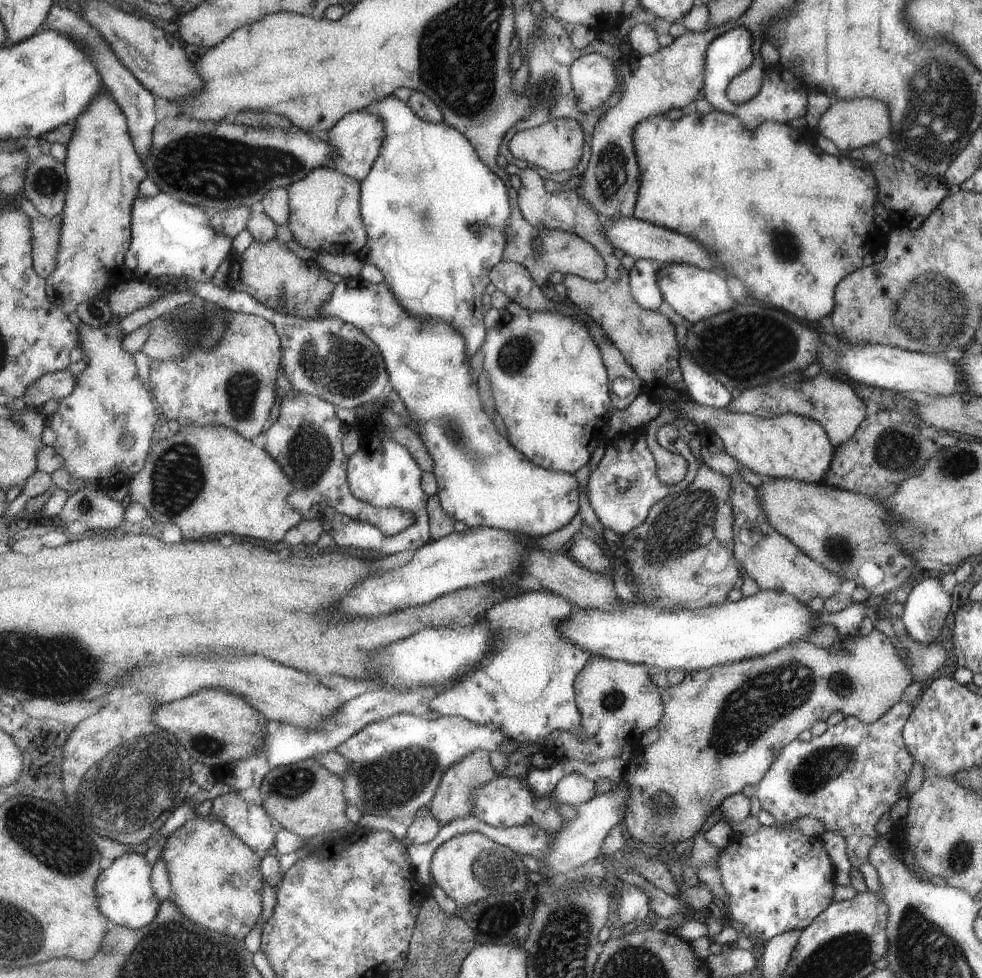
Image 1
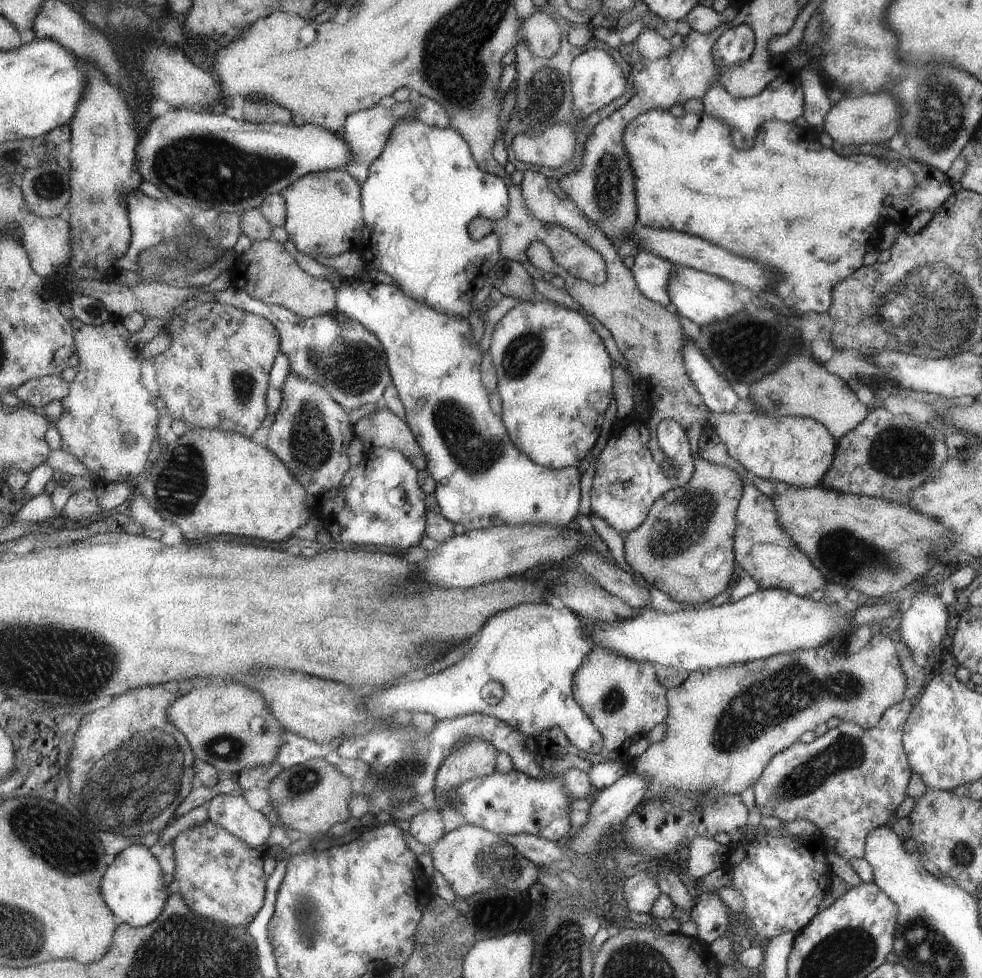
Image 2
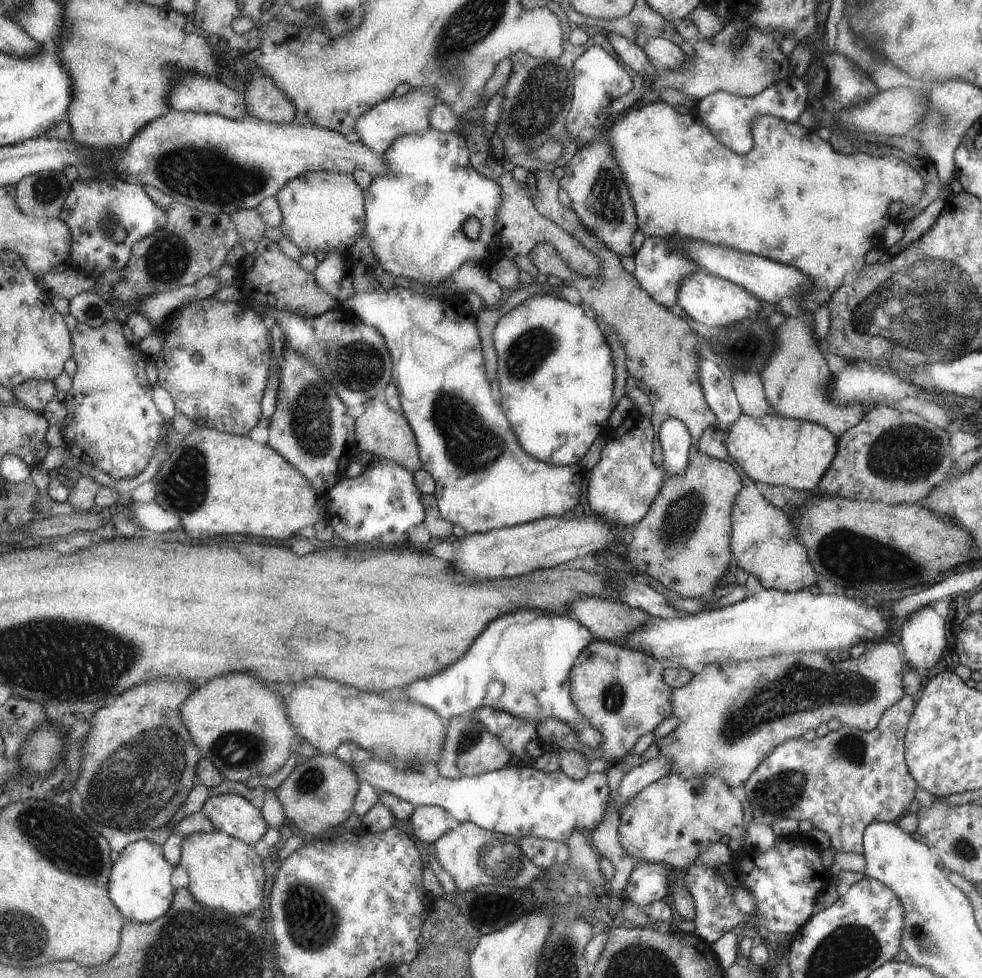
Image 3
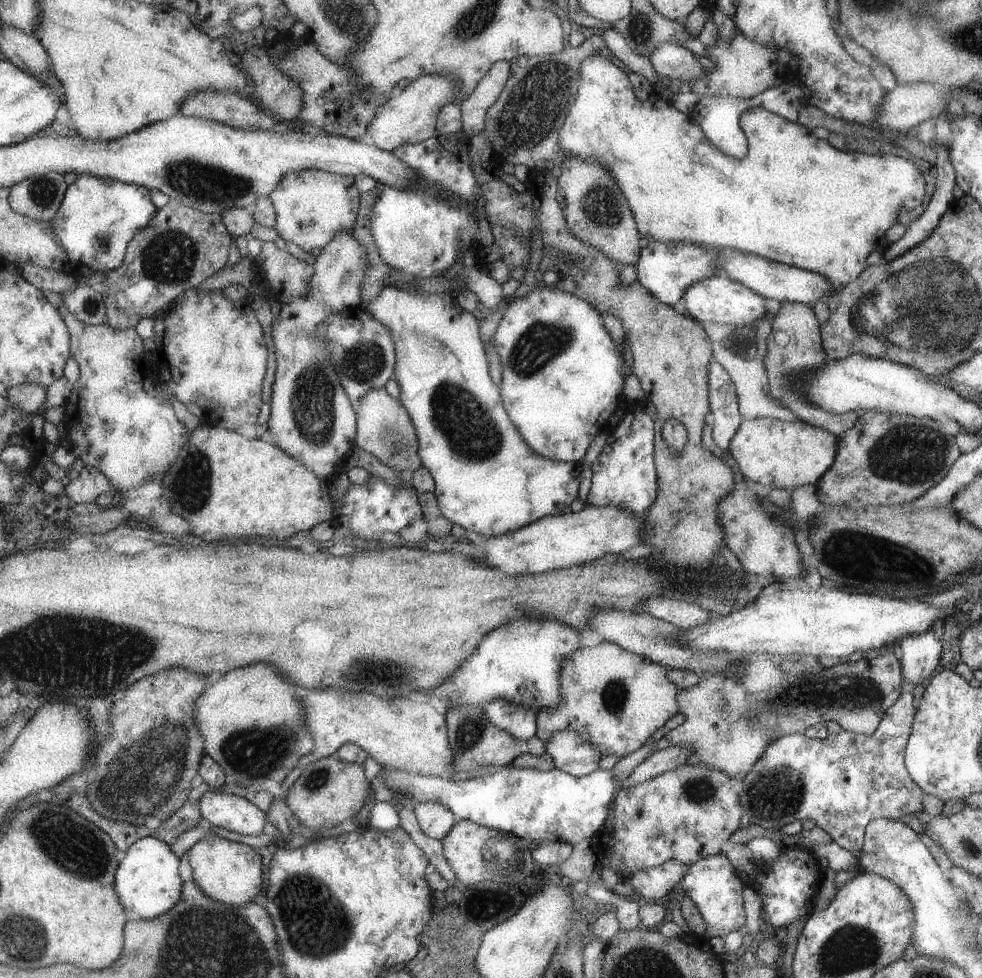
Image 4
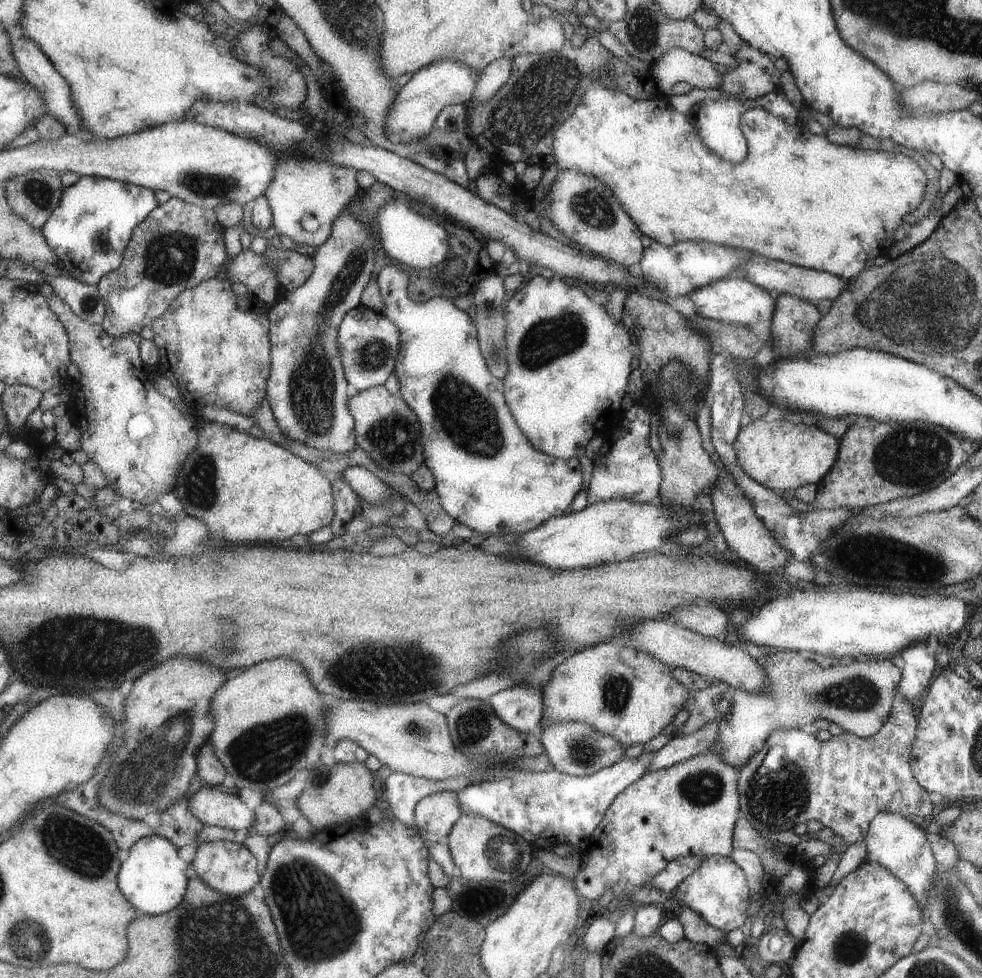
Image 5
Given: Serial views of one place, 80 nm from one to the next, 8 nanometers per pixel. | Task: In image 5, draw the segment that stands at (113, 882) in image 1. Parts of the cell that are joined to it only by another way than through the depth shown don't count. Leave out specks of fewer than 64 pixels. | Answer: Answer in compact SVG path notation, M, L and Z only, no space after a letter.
M149 835L130 849L129 857L122 863L118 877L119 888L123 896L143 915L163 915L183 903L190 882L185 872L190 867L191 863L185 862L179 856L179 848L171 840L163 836Z

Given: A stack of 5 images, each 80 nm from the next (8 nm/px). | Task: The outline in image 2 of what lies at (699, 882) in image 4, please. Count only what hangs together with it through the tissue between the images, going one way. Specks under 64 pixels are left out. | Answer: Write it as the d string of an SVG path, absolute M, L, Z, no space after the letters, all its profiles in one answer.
M715 891L700 892L690 908L690 920L695 923L696 938L707 946L725 932L727 906Z

